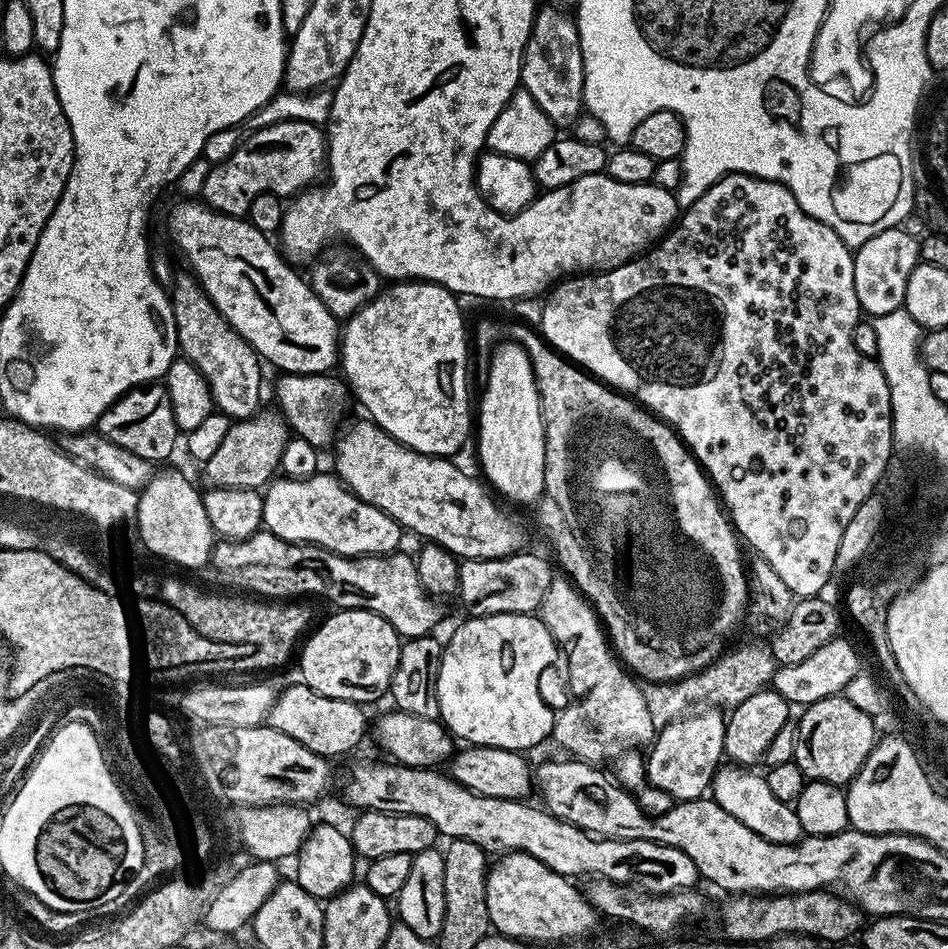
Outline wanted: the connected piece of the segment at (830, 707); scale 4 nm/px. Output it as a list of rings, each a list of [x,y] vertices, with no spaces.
[[[843,694],[823,697],[820,701],[807,705],[801,712],[804,713],[801,714],[800,721],[795,721],[794,724],[794,763],[803,770],[808,780],[847,785],[858,774],[862,762],[866,762],[870,750],[876,745],[877,721],[854,706]]]

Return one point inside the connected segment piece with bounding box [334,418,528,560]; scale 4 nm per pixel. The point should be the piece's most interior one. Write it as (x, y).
(429, 495)

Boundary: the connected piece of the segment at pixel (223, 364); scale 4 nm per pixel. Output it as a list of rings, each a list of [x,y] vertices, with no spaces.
[[[191,274],[177,275],[174,287],[170,292],[170,299],[179,351],[182,353],[183,359],[190,361],[206,378],[212,391],[213,405],[233,421],[248,420],[256,415],[262,408],[262,404],[260,404],[260,367],[262,367],[262,361],[257,356],[256,351],[248,345],[246,338],[242,338],[242,334],[238,334],[238,330],[234,330],[234,326],[230,326],[230,322],[226,322],[226,318],[222,318],[222,314],[214,306],[214,302],[210,302],[206,290],[195,276]]]

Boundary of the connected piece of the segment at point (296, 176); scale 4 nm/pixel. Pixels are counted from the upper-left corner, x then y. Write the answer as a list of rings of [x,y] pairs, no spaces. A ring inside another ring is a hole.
[[[287,120],[274,126],[266,126],[257,132],[249,132],[243,137],[233,152],[219,162],[213,163],[206,174],[200,196],[208,207],[227,216],[247,217],[250,202],[263,192],[269,192],[281,198],[291,198],[304,191],[313,183],[316,175],[321,175],[326,164],[326,132],[321,125],[305,120]]]

